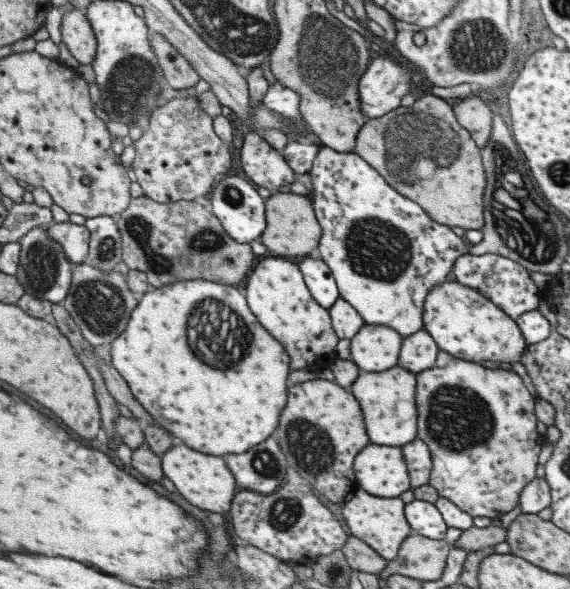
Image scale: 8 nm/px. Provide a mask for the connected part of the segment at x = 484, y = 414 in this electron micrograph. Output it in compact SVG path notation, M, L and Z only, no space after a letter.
M443 351L437 352L433 367L416 373L415 378L417 380L415 382L417 386L415 386L414 398L415 406L417 406L416 437L427 445L431 458L431 471L427 484L437 491L439 497L448 498L457 508L465 511L473 518L475 516L485 516L485 518L489 519L499 518L502 514L513 510L523 487L535 478L535 467L538 463L539 450L545 440L544 436L537 433L537 426L535 425L537 424L537 419L534 413L535 401L533 396L527 392L527 388L523 386L521 378L513 371L489 370L489 368L483 368L479 363L463 361Z

